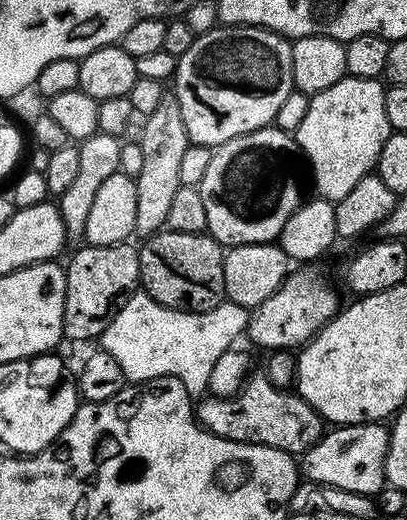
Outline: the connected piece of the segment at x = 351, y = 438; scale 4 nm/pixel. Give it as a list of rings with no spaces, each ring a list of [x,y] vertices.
[[[384,422],[376,423],[352,423],[349,427],[340,425],[326,430],[325,434],[314,447],[307,449],[299,459],[299,471],[310,483],[325,484],[329,487],[338,487],[350,490],[351,493],[376,497],[385,482],[385,458],[387,457],[387,445],[389,444],[389,427]]]

